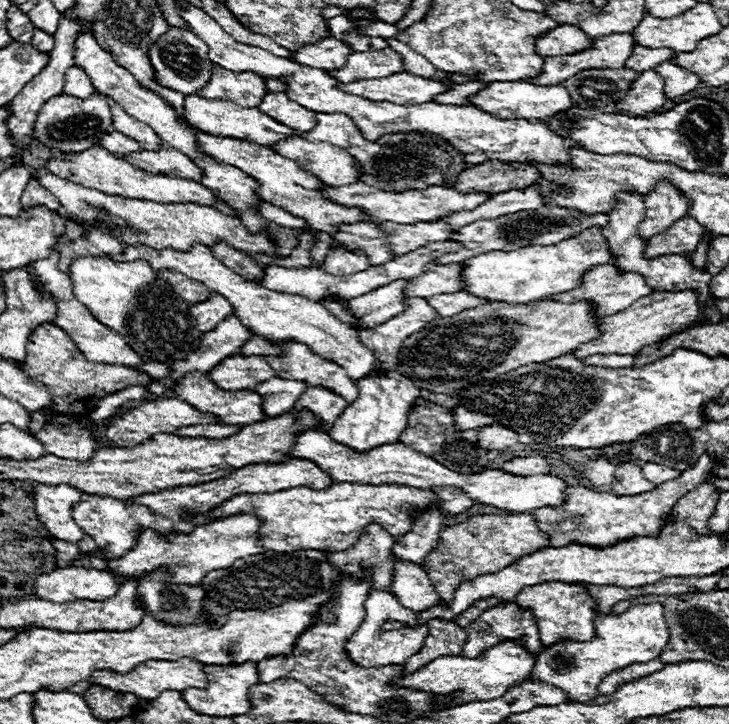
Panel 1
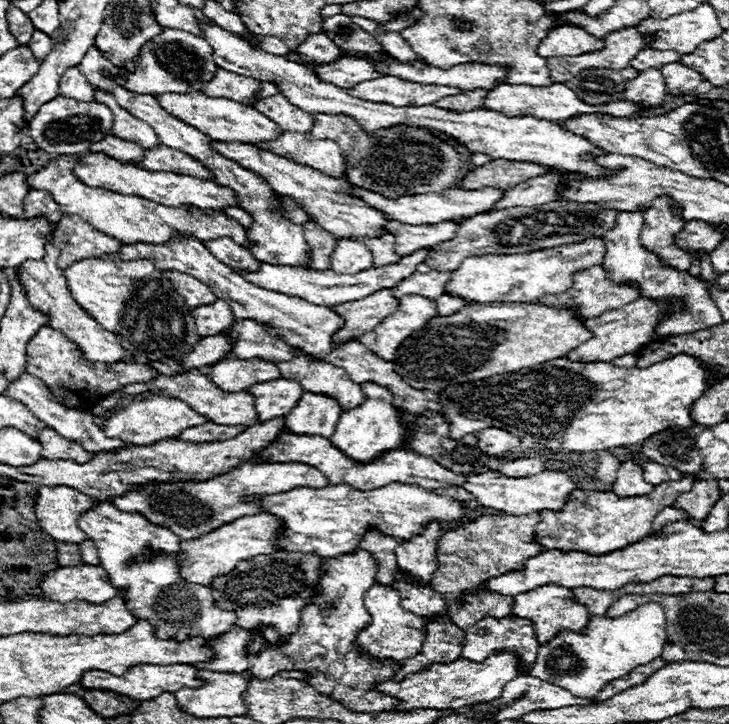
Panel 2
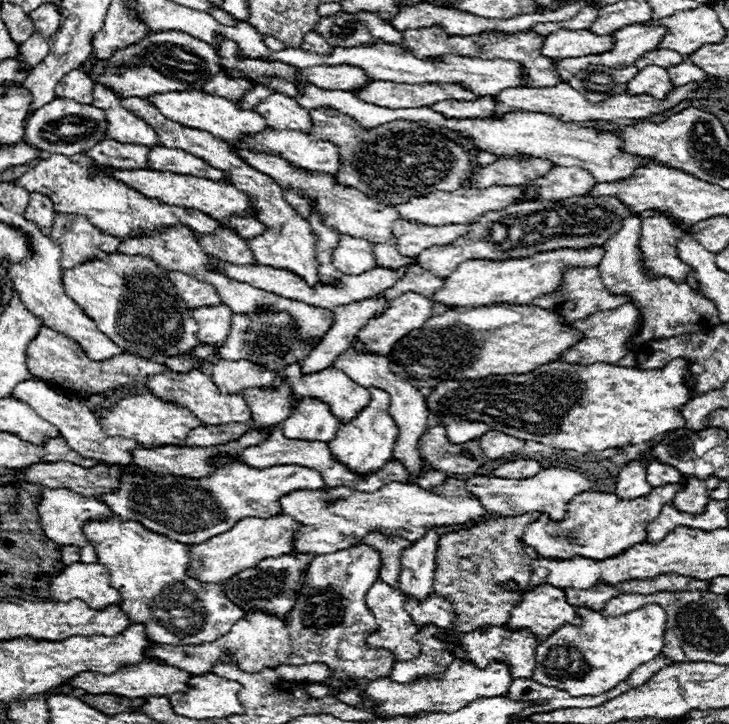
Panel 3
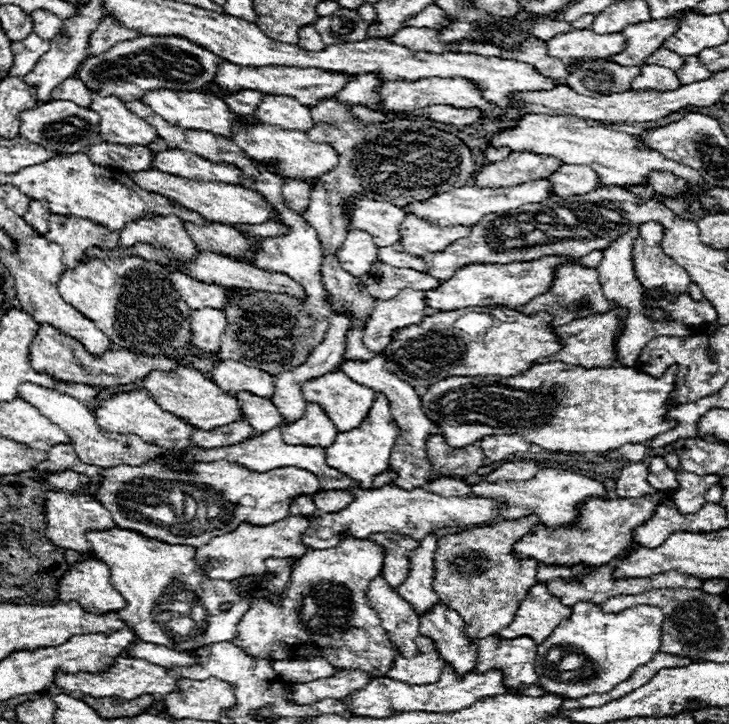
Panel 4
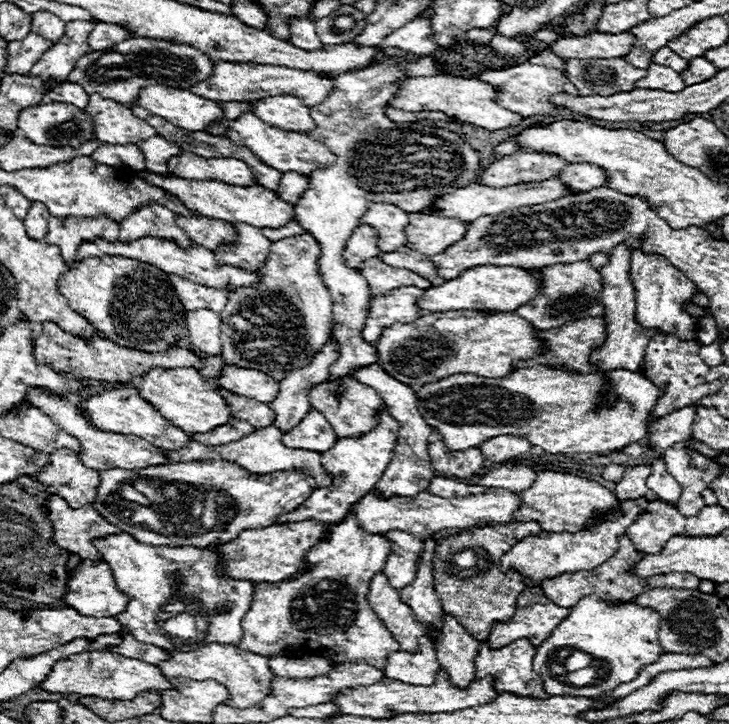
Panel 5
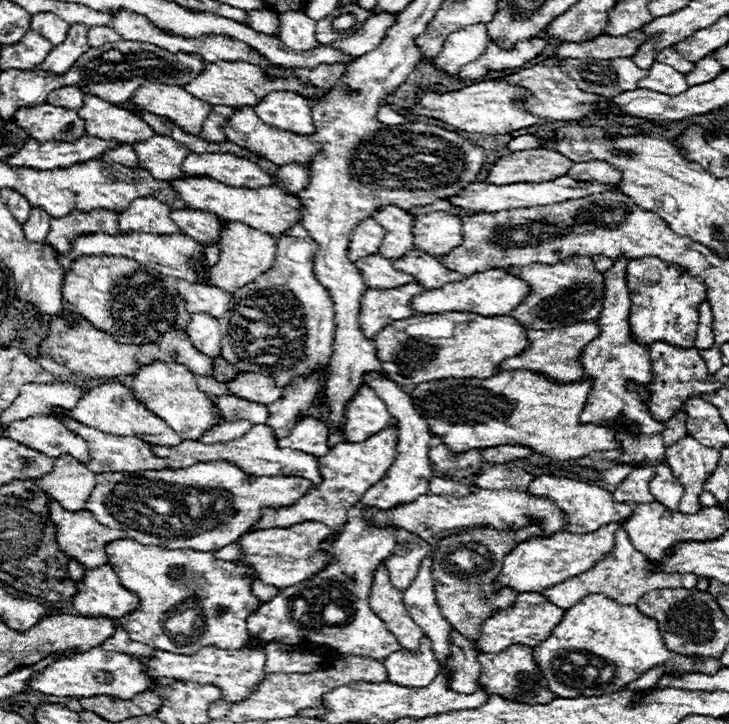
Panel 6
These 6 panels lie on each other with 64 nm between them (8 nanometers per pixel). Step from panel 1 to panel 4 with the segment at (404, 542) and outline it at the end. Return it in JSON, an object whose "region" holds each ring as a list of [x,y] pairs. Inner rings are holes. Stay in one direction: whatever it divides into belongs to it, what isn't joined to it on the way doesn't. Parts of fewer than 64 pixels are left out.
{"region":[[[428,534],[418,550],[410,552],[410,564],[412,564],[412,572],[406,578],[406,582],[402,586],[398,586],[398,594],[412,604],[412,608],[418,614],[428,612],[434,604],[440,602],[438,594],[432,588],[434,582],[434,552],[436,552],[436,536]]]}

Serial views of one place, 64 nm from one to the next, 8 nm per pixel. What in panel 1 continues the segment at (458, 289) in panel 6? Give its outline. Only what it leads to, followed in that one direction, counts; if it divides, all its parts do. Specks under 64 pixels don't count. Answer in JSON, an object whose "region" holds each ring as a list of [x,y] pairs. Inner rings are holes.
{"region":[[[584,230],[572,240],[554,244],[554,246],[528,246],[514,252],[486,252],[466,260],[460,278],[464,280],[464,292],[486,298],[490,302],[508,302],[508,304],[530,304],[544,300],[546,296],[562,294],[580,284],[580,278],[586,270],[594,266],[608,264],[610,250],[608,242],[600,230]]]}

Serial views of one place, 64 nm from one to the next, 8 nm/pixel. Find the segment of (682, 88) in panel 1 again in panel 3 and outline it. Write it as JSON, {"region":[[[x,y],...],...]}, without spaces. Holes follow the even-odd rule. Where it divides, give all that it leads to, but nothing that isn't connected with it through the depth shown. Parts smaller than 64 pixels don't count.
{"region":[[[684,58],[684,62],[680,66],[674,66],[674,68],[668,68],[670,74],[674,76],[674,86],[684,86],[684,84],[690,84],[690,82],[704,82],[708,76],[704,70],[700,70],[696,64],[690,62],[690,58]]]}

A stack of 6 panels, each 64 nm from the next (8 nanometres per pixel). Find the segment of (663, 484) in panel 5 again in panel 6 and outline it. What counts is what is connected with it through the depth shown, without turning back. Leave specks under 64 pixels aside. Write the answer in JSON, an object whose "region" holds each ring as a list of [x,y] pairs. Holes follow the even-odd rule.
{"region":[[[666,464],[656,466],[656,476],[650,482],[650,492],[654,494],[654,498],[658,502],[662,502],[670,512],[678,510],[680,498],[682,498],[682,484],[678,482],[678,478],[670,472],[670,468]]]}

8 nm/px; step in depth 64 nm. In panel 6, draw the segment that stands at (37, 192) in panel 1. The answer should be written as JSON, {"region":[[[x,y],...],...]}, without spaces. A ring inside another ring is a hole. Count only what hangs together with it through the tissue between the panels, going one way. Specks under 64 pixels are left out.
{"region":[[[32,208],[30,210],[30,218],[24,224],[26,238],[30,238],[32,242],[44,242],[48,230],[50,230],[50,216],[44,210]]]}

